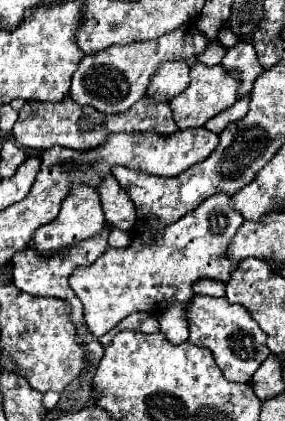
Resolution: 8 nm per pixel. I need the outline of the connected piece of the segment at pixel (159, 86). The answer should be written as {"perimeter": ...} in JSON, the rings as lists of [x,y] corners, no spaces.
{"perimeter":[[[164,62],[152,78],[148,94],[152,94],[156,100],[172,100],[190,82],[188,64],[192,62]]]}

